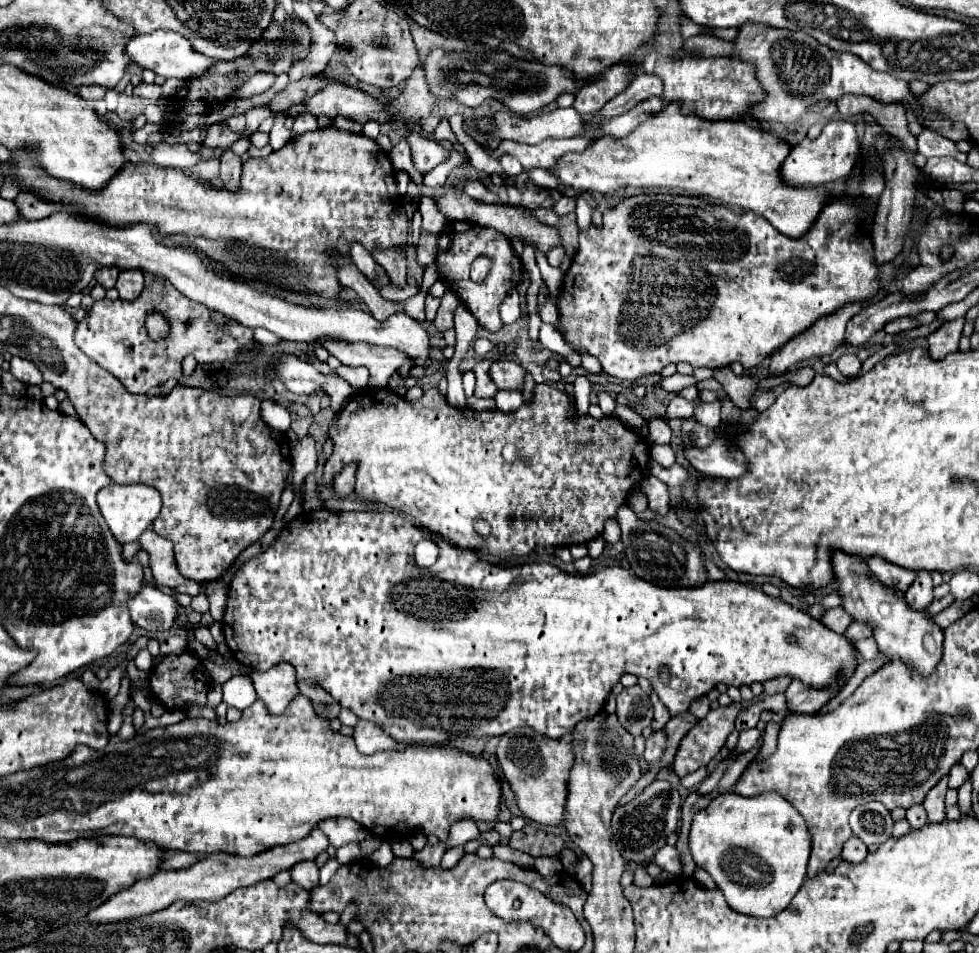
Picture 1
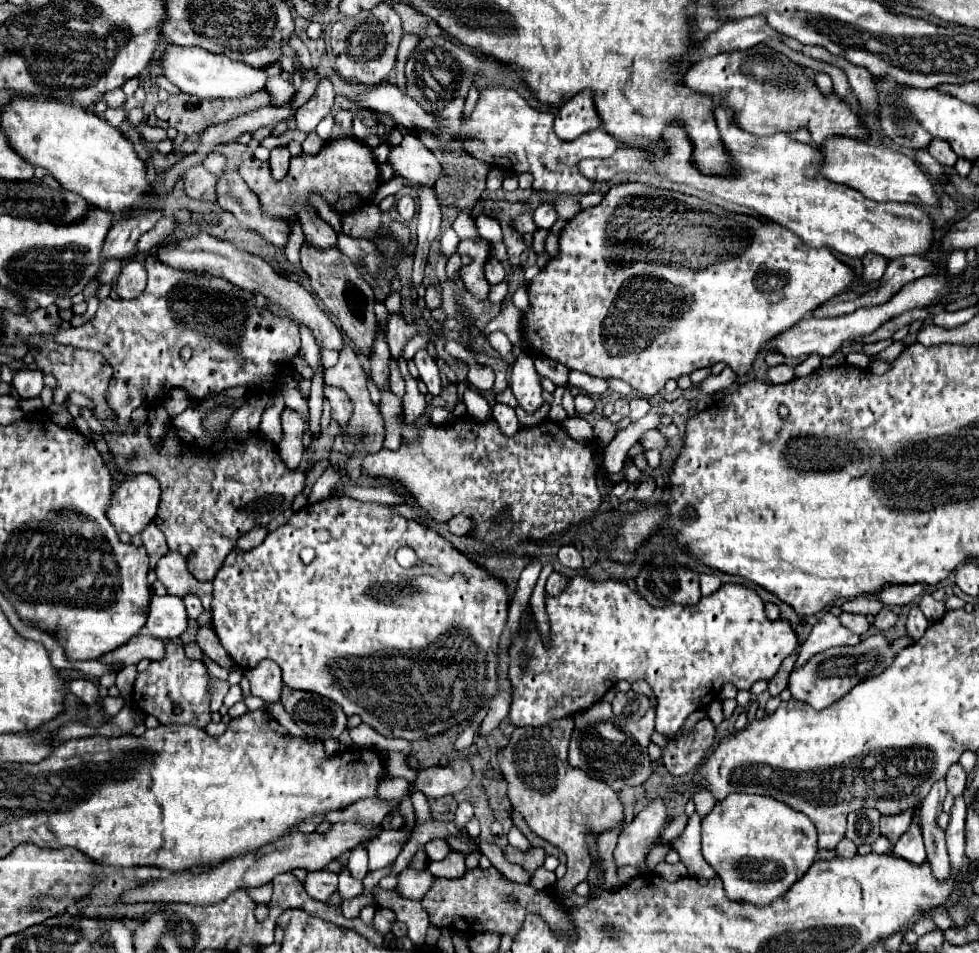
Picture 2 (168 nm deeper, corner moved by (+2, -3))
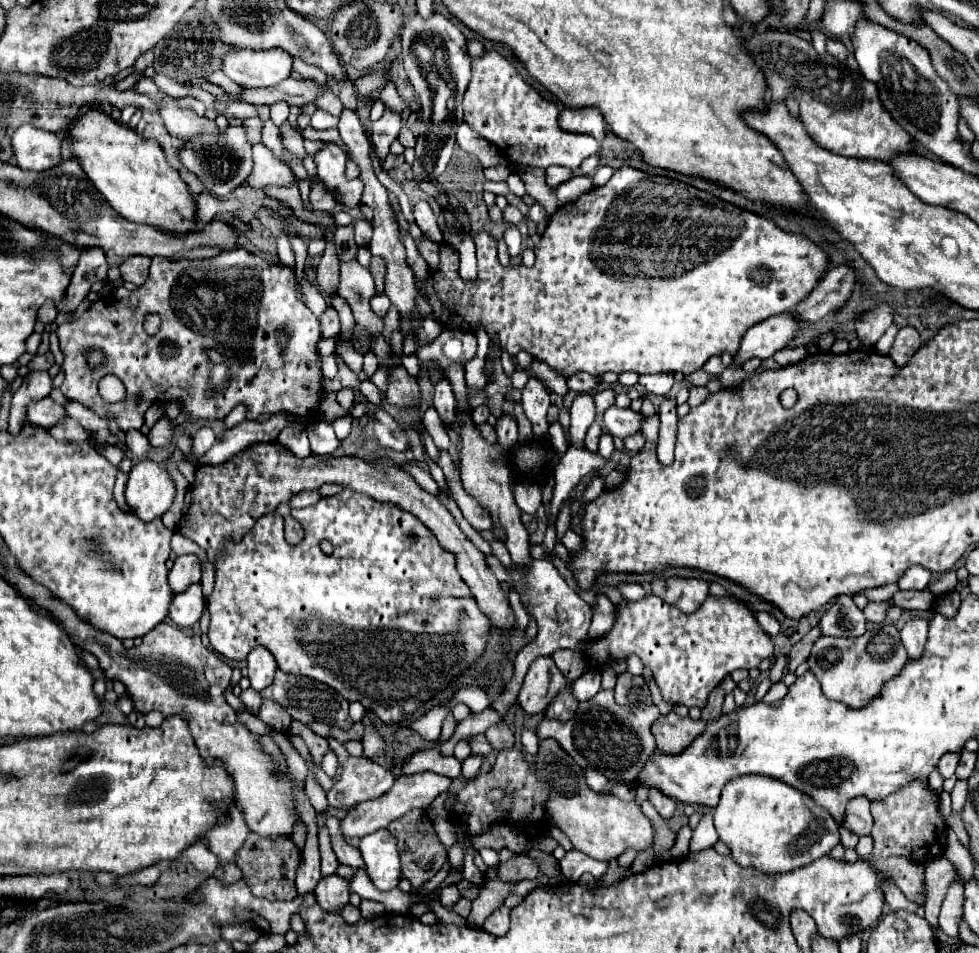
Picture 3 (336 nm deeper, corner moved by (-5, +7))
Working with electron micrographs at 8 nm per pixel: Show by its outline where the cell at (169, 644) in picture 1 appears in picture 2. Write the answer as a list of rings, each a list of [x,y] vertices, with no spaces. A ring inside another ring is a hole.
[[[139,634],[135,636],[131,642],[127,642],[125,646],[121,646],[115,652],[109,652],[101,658],[103,664],[111,664],[111,662],[121,662],[121,664],[139,664],[143,658],[149,660],[161,660],[165,656],[165,648],[163,642],[157,638],[151,638],[147,634]]]

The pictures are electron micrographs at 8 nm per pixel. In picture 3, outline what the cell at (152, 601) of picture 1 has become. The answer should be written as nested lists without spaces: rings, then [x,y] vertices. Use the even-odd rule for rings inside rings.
[[[192,584],[184,592],[178,592],[172,596],[168,618],[178,628],[188,628],[194,622],[198,622],[202,610],[204,610],[202,588],[200,588],[200,584]]]

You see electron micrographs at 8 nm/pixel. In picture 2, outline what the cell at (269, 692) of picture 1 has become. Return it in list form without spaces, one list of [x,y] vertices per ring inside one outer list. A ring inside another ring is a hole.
[[[271,660],[259,662],[259,666],[245,670],[245,676],[251,682],[253,696],[265,700],[267,704],[273,704],[279,700],[283,680],[281,680],[281,668],[275,666],[275,662],[271,662]]]

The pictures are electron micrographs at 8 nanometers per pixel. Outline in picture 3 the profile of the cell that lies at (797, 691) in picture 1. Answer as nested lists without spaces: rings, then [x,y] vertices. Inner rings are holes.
[[[880,624],[876,628],[866,630],[860,638],[832,638],[820,636],[810,656],[806,658],[808,670],[816,676],[822,686],[822,692],[830,700],[844,702],[848,706],[862,706],[870,696],[878,694],[878,688],[894,678],[902,670],[908,660],[908,652],[900,640],[900,632],[894,624]]]

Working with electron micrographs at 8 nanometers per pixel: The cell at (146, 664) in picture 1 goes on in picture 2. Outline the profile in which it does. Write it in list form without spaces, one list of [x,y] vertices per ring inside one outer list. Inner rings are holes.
[[[125,666],[125,668],[116,675],[115,685],[119,689],[121,696],[126,696],[133,690],[135,676],[137,676],[137,668],[135,668],[135,666]]]

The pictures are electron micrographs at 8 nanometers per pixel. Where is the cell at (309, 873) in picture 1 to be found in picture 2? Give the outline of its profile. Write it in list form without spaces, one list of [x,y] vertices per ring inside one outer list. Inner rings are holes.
[[[327,870],[309,872],[303,886],[311,898],[315,898],[319,902],[327,902],[329,894],[337,892],[337,874],[327,872]]]

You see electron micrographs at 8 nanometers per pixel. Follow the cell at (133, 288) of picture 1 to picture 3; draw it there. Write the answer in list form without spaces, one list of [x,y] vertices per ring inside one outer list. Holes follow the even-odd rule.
[[[130,256],[122,262],[120,274],[126,282],[132,282],[134,286],[142,286],[146,282],[150,270],[150,258],[148,256]]]

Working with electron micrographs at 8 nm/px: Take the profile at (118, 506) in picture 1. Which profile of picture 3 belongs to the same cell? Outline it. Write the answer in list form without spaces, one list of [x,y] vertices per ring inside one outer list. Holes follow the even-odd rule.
[[[140,460],[128,474],[124,498],[132,514],[150,522],[170,508],[174,492],[174,484],[162,464]]]

